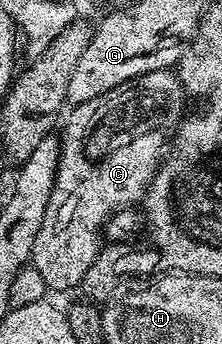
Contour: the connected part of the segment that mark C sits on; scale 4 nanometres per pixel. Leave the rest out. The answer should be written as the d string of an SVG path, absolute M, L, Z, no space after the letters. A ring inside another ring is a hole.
M170 69L150 70L101 96L93 96L93 100L80 102L72 109L75 111L68 116L67 127L61 133L53 196L49 196L49 208L45 208L45 220L41 220L41 232L37 232L37 240L33 240L31 253L30 265L41 272L41 280L45 280L48 291L75 290L97 258L101 235L111 219L120 210L134 207L147 197L147 187L164 161L173 135L184 121L183 98L185 91L178 73Z

